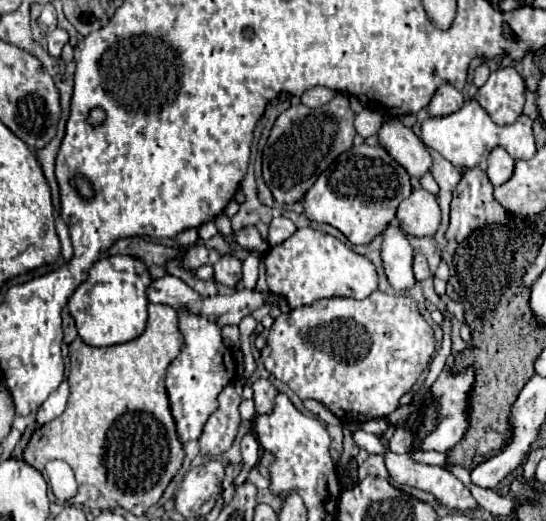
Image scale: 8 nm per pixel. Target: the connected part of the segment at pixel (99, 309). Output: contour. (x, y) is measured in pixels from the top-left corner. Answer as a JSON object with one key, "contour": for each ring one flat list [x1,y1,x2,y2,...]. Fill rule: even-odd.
{"contour":[[108,256,98,260,88,278,76,288,76,292,68,300,68,310,76,322,78,336,88,346,114,346,128,342,144,332,146,326,146,286,152,282,146,266,128,256]]}

